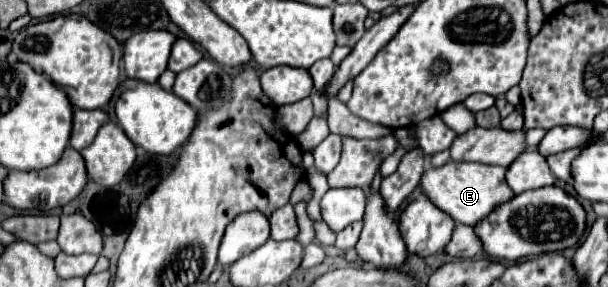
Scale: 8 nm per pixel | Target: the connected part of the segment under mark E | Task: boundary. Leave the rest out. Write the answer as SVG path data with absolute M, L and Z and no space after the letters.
M450 159L442 167L428 167L420 179L420 189L438 209L448 213L456 223L476 225L494 207L514 197L512 189L504 179L504 173L506 167L492 167L484 163L464 163Z

